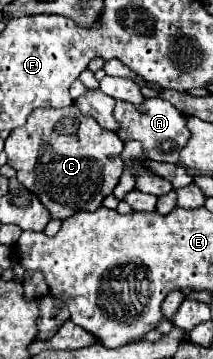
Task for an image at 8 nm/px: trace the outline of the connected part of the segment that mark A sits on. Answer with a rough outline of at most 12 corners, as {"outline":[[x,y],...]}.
{"outline":[[117,101],[115,119],[153,161],[179,163],[191,137],[169,101]]}

